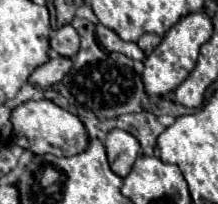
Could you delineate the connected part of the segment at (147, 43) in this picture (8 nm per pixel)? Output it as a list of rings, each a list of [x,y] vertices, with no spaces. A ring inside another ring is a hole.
[[[151,33],[143,35],[143,37],[137,41],[137,45],[145,51],[145,55],[151,55],[153,49],[155,49],[159,43],[161,43],[161,37],[159,37],[159,35],[151,35]]]

